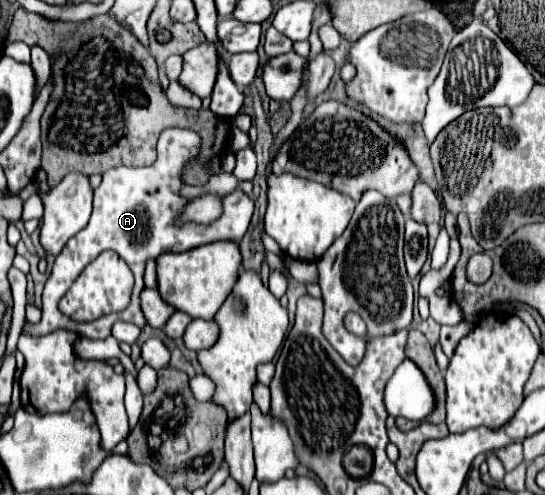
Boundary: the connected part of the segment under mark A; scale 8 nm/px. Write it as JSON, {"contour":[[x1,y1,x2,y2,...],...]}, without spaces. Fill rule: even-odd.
{"contour":[[168,128,160,136,158,160,152,166,142,166,142,168,116,166,102,174,102,182,94,190,94,210,92,210,90,222,84,230,80,230,76,236,72,236,66,242,66,246,62,248,62,252,56,256,52,274,50,274,44,294,42,294,42,320,40,320,40,324,28,324,24,328,26,334,42,336,42,334,48,334,62,326,62,328,68,328,80,336,104,340,106,336,110,336,110,328,116,320,132,322,142,328,142,326,146,326,146,320,142,316,138,296,144,288,142,276,144,276,146,258,156,258,168,250,170,252,186,252,190,248,198,248,202,244,220,242,220,240,230,240,230,242,242,240,242,236,248,230,252,212,254,212,254,202,240,190,234,190,228,196,224,196,224,212,212,226,196,226,196,224,176,226,176,218,180,216,184,204,188,202,186,198,182,198,178,194,178,190,182,186,180,174,182,174,184,164,190,162,194,156,198,156,198,150,200,150,200,136,196,132,184,130,184,128],[102,250,116,250,130,266,130,270,134,274,134,290,132,290,130,304,120,313,96,318,96,322,74,322,60,312,58,302,68,292,72,282,82,274,86,264,90,264]]}

